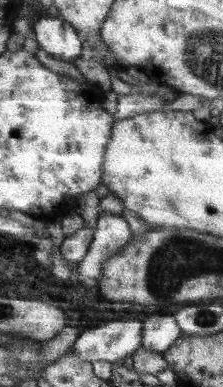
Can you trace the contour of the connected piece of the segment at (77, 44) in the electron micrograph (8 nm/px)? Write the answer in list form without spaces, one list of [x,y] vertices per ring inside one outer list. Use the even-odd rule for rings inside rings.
[[[62,16],[44,17],[34,26],[40,48],[58,60],[76,62],[84,54],[84,39]]]

